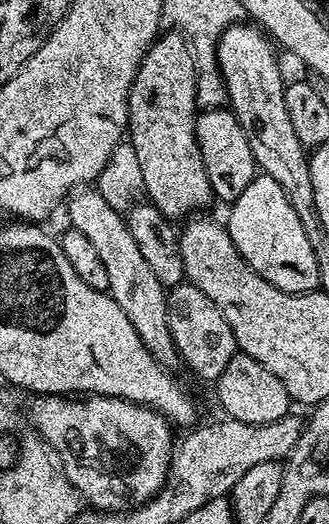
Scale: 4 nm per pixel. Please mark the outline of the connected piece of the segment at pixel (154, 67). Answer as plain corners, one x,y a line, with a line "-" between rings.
168,29
144,54
128,94
126,135
137,151
143,194
147,202
173,221
203,212
200,210
214,199
196,140
196,79
198,83
196,56
187,38

